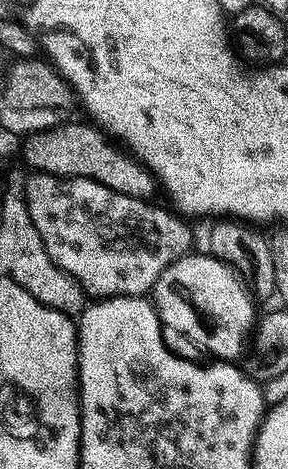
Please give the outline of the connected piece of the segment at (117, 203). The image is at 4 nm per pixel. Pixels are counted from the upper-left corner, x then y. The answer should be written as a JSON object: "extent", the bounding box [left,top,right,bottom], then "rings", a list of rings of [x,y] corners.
{"extent":[25,173,194,298],"rings":[[[47,173],[31,178],[26,185],[25,212],[32,215],[32,223],[36,223],[36,231],[40,231],[40,239],[44,239],[44,247],[48,247],[48,255],[52,255],[56,267],[68,271],[87,298],[146,297],[153,294],[160,275],[172,263],[191,256],[190,248],[194,245],[191,222],[169,208],[149,205],[141,196],[129,197],[88,179],[53,177]]]}

